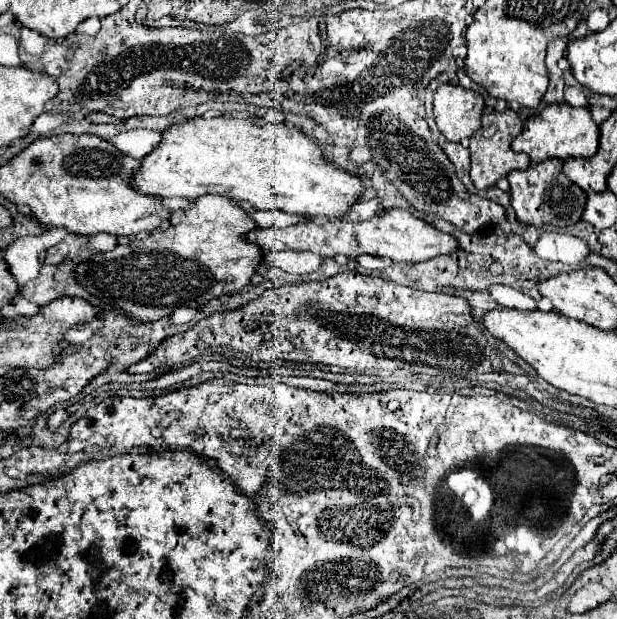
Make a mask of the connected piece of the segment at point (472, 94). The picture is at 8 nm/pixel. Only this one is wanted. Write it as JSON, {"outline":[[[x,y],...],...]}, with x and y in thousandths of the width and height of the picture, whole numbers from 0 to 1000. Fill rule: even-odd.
{"outline":[[[720,134],[703,153],[703,192],[713,215],[726,228],[765,221],[778,205],[784,179],[784,157],[775,147],[752,144],[749,137]]]}

